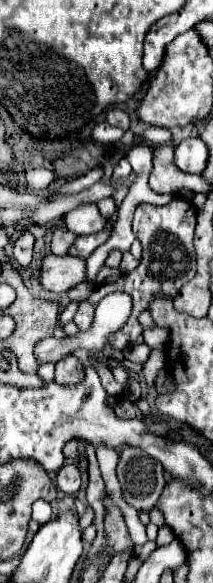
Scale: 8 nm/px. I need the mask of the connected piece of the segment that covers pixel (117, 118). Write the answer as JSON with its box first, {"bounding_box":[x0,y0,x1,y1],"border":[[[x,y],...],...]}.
{"bounding_box":[106,107,130,131],"border":[[[114,107],[114,109],[108,109],[108,113],[106,113],[106,123],[110,123],[110,125],[114,125],[114,127],[120,127],[120,129],[128,131],[130,117],[128,117],[126,111]]]}

